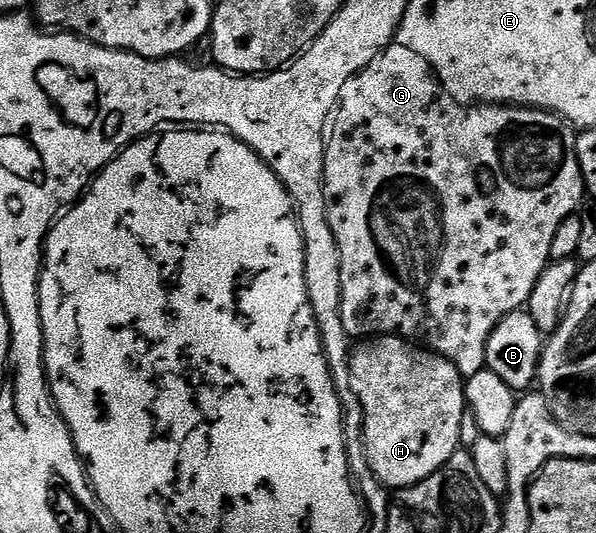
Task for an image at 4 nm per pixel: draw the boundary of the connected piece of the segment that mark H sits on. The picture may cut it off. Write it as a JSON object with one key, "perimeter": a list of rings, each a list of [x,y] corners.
{"perimeter":[[[373,337],[359,342],[348,354],[350,387],[360,404],[364,426],[364,454],[380,484],[392,491],[409,489],[425,481],[444,466],[461,448],[459,431],[466,410],[465,378],[452,361],[440,353],[402,337]]]}

